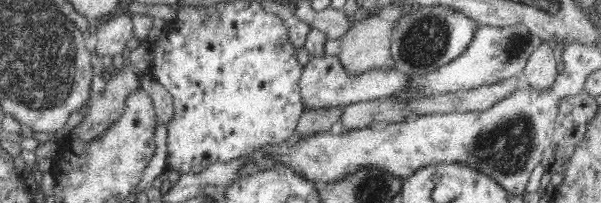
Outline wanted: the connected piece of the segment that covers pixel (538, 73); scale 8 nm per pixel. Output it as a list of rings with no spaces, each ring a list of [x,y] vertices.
[[[547,42],[539,45],[539,52],[528,58],[522,72],[531,88],[547,92],[554,87],[558,77],[557,59]]]

